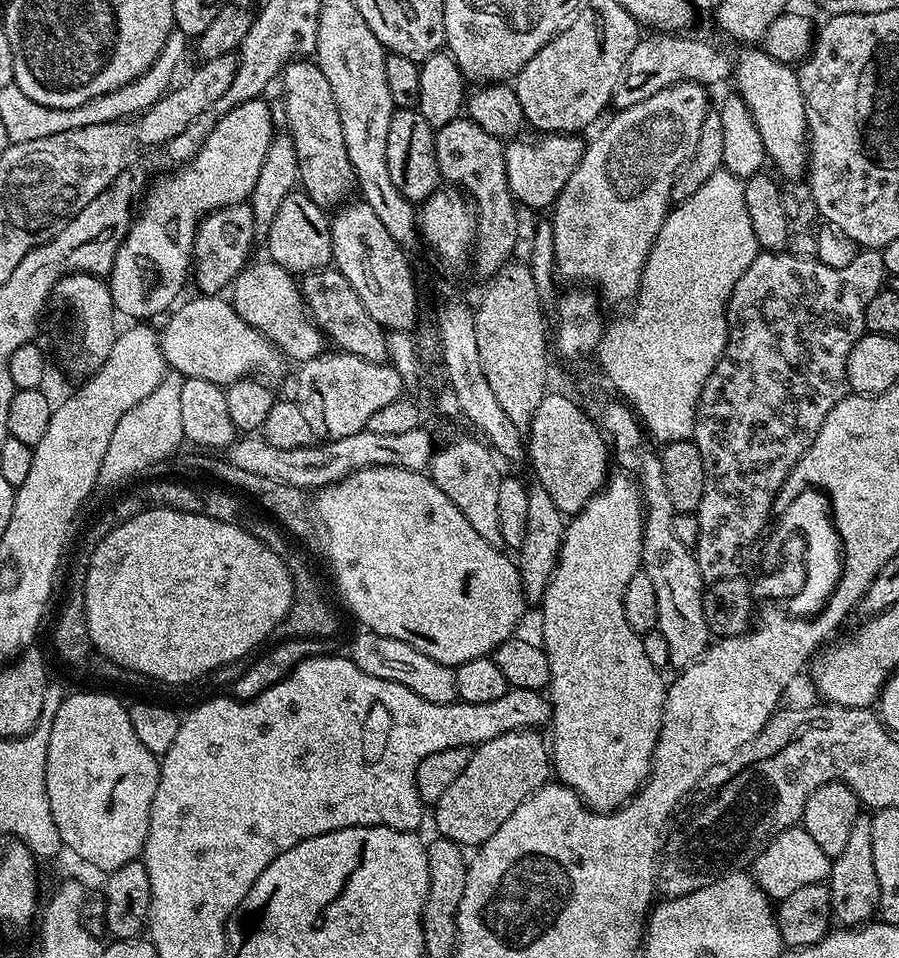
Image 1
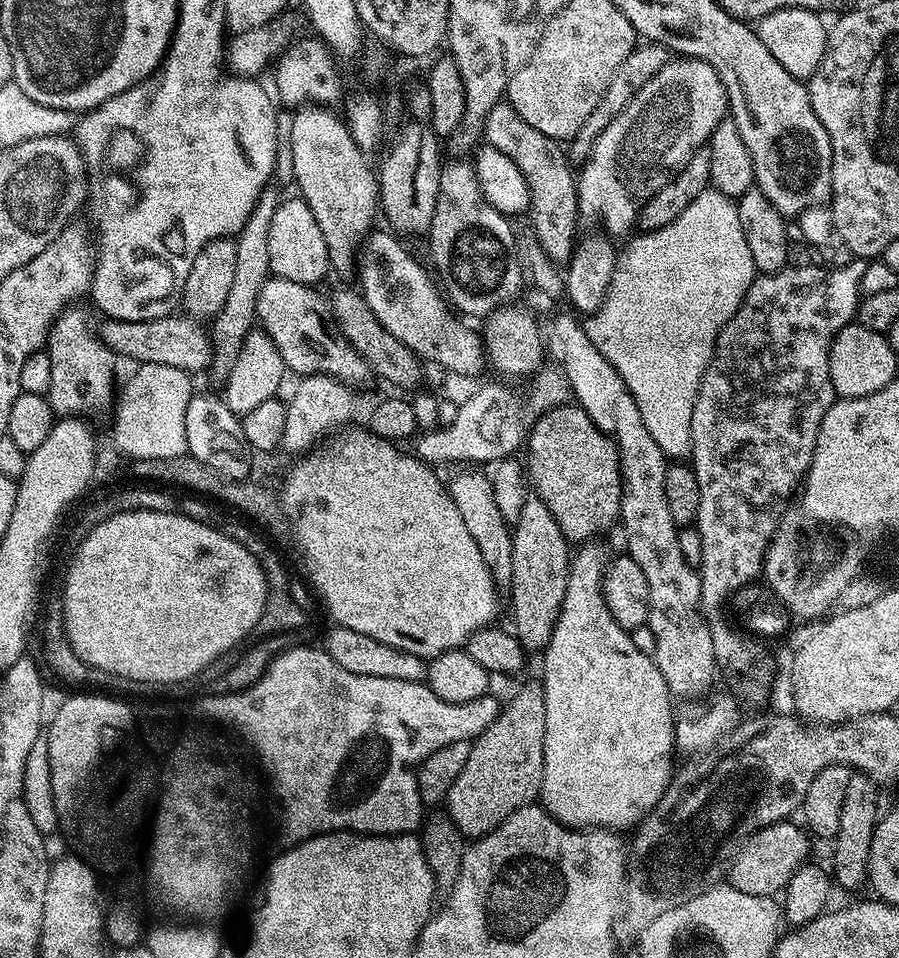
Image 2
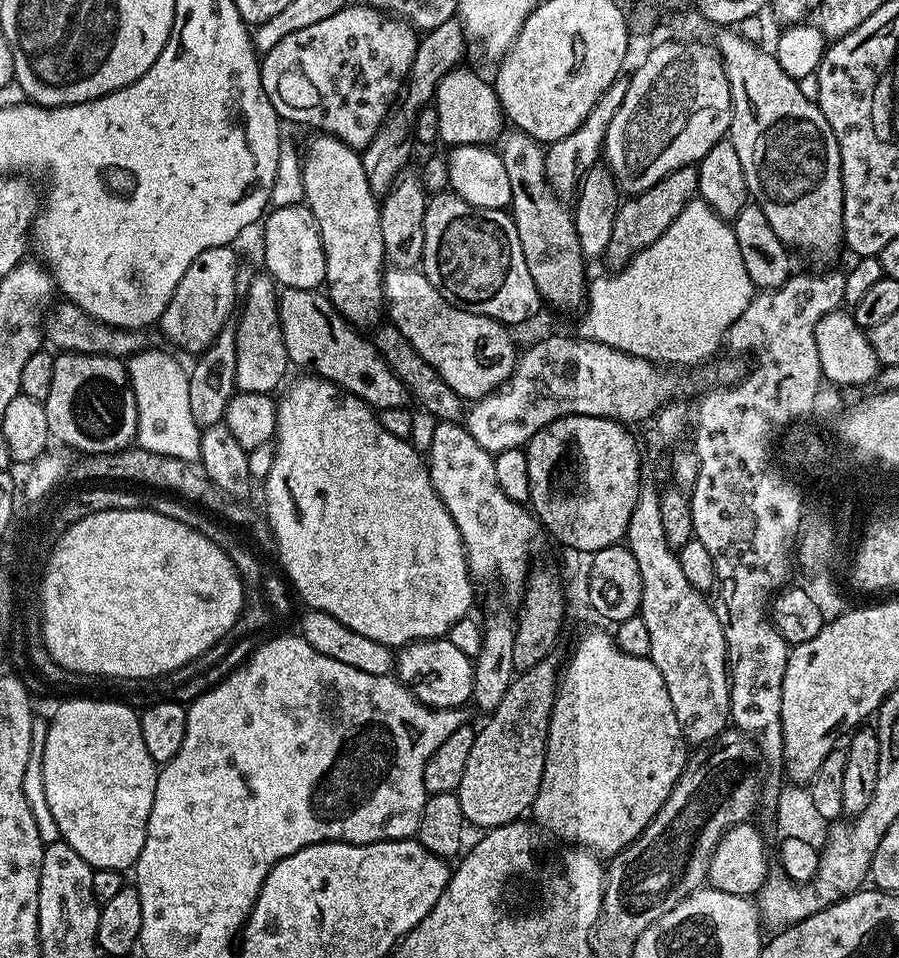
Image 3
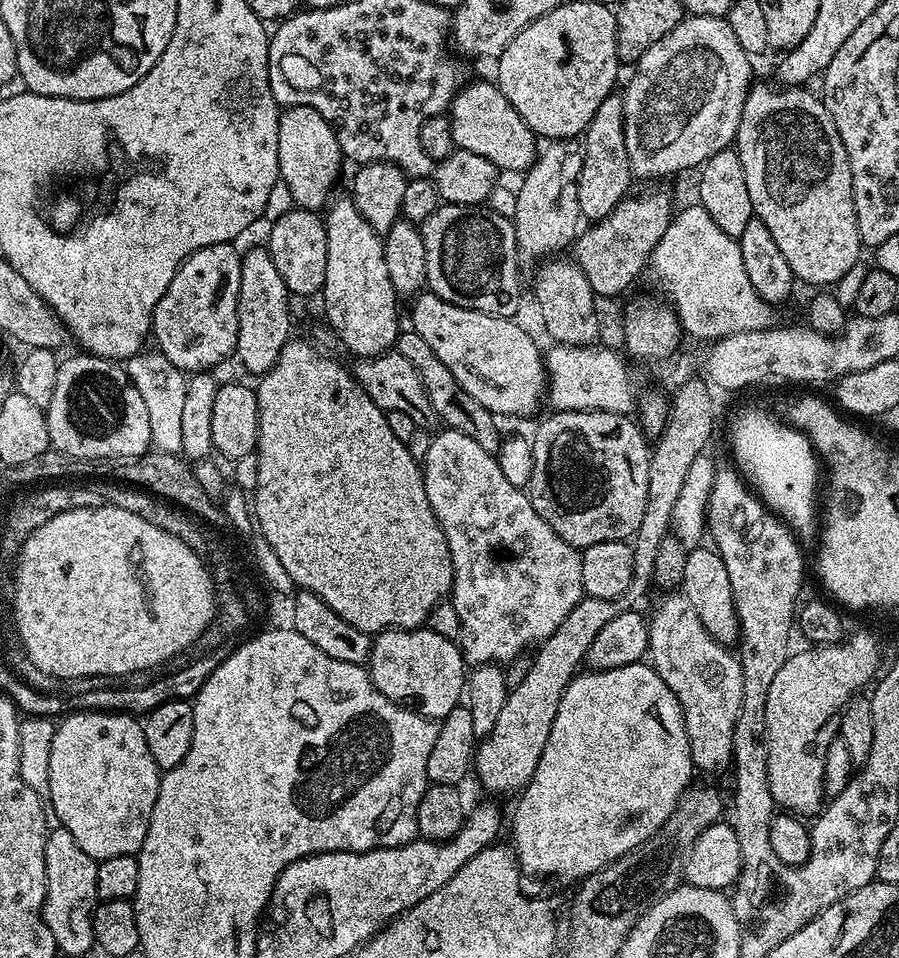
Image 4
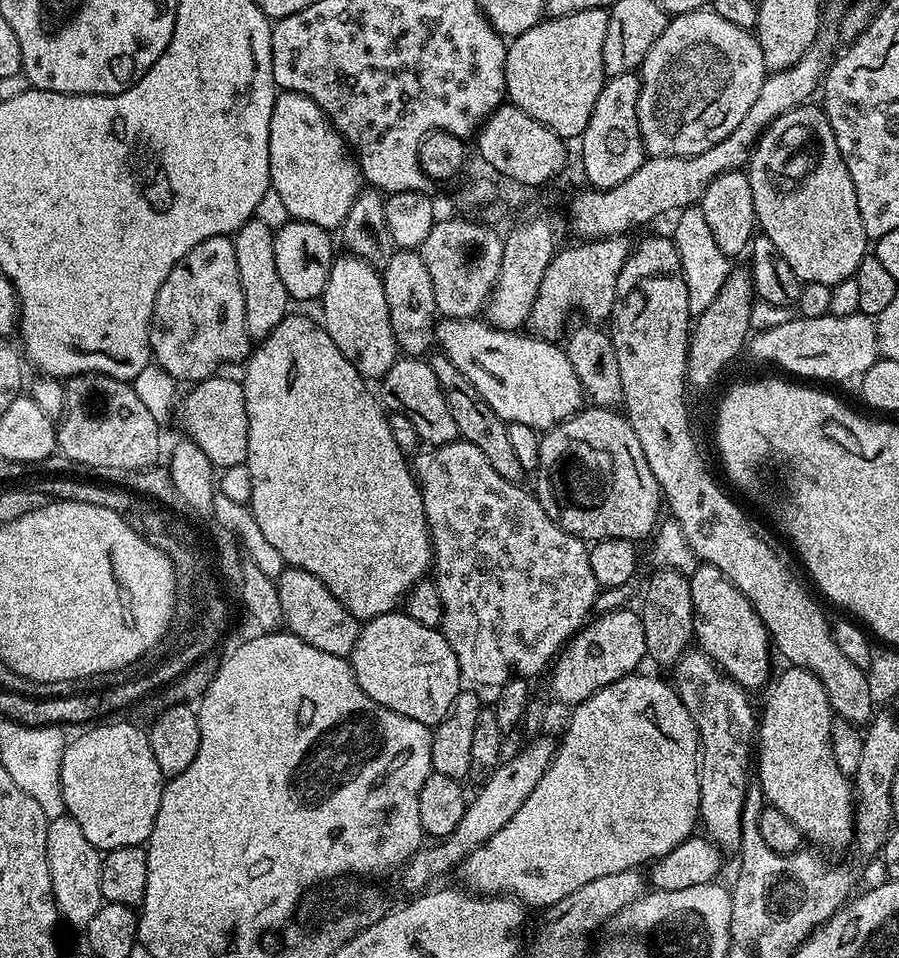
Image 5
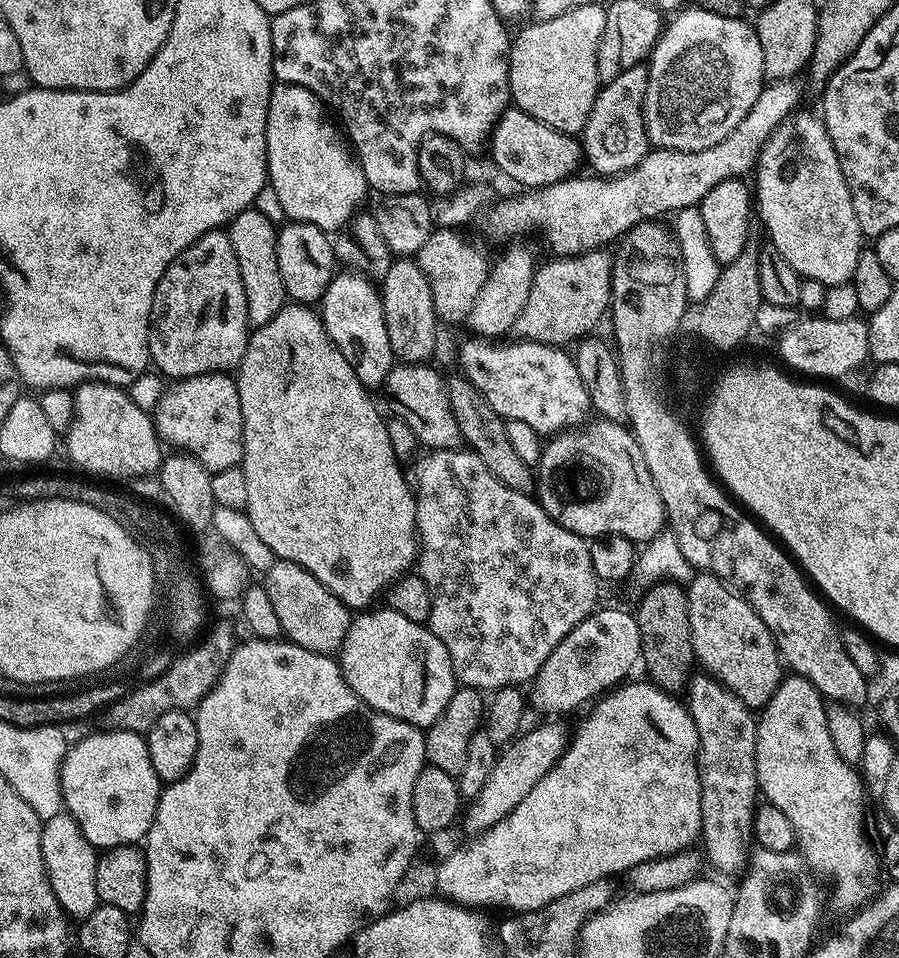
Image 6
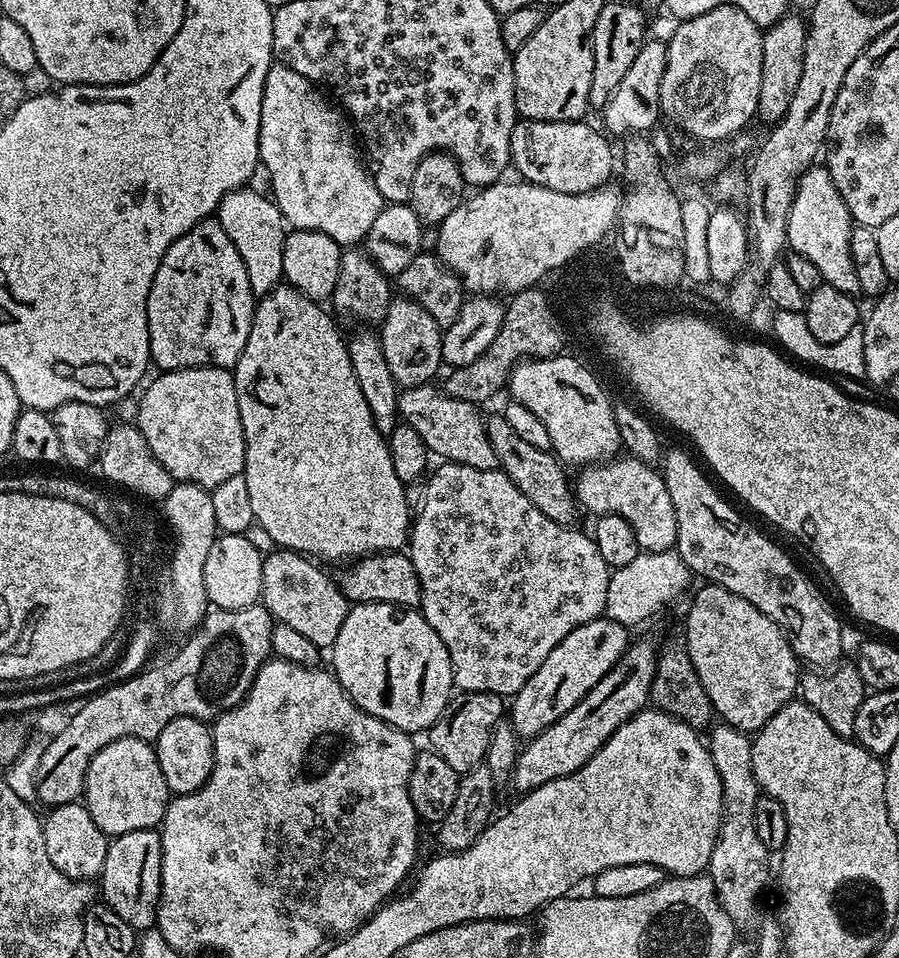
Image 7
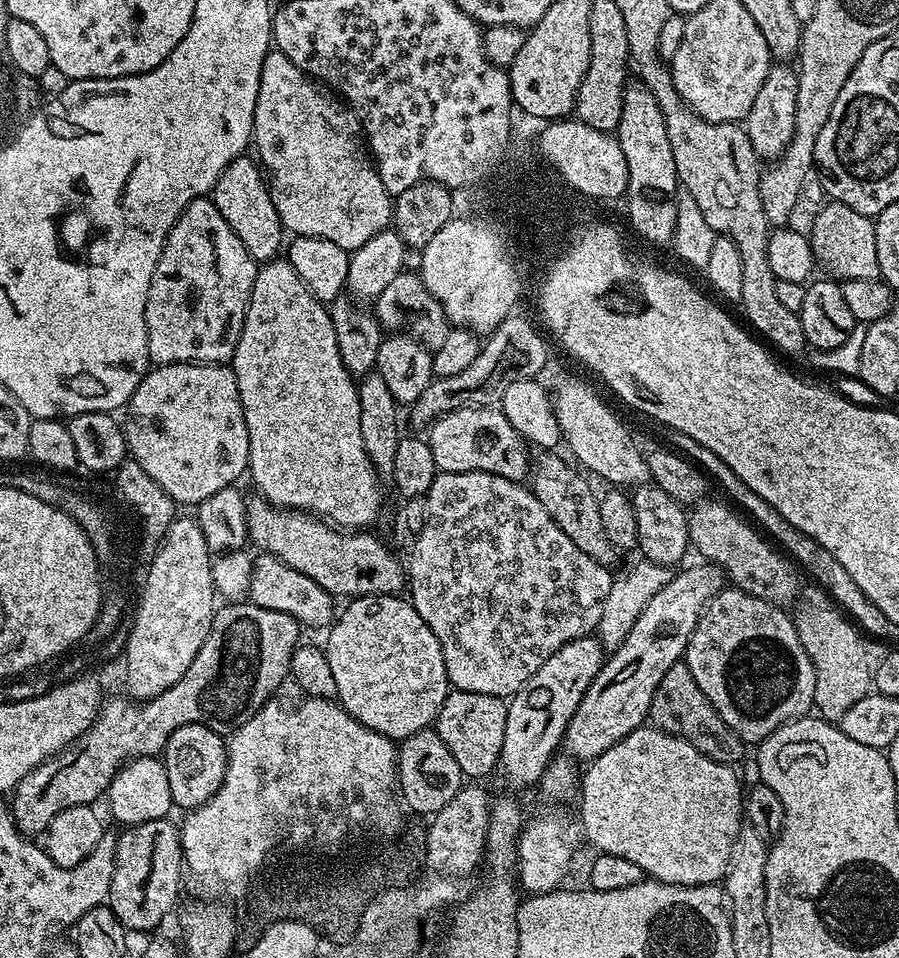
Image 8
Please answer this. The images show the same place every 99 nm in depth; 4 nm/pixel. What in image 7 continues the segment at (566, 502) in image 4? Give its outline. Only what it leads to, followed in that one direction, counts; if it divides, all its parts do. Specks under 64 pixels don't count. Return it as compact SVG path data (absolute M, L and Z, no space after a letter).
M624 454L607 462L581 467L577 472L580 473L574 476L574 495L581 505L591 500L604 500L599 511L626 518L630 530L634 530L638 538L638 546L645 552L675 549L678 522L674 518L674 502L670 502L670 490L666 490L663 475L653 465Z

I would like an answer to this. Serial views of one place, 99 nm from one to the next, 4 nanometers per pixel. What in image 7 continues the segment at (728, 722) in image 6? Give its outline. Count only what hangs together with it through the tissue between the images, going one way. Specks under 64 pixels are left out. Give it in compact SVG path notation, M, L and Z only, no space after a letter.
M720 722L708 734L708 753L712 756L714 770L718 770L718 778L724 787L724 820L720 824L720 833L706 872L714 882L714 890L720 899L722 910L726 910L733 924L743 926L755 918L760 891L768 880L770 849L762 842L762 838L758 838L758 830L754 830L754 806L762 793L754 778L749 733L740 732Z

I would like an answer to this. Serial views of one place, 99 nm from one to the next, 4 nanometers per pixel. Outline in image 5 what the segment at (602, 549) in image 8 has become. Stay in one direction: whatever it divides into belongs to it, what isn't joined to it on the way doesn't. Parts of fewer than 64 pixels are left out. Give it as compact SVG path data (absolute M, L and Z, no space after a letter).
M433 351L427 357L427 361L434 370L434 378L438 378L438 386L446 398L446 406L450 408L454 426L458 426L460 436L478 446L478 450L486 454L490 466L494 466L494 470L498 470L502 478L513 482L519 481L522 469L518 458L514 455L514 446L510 446L508 424L501 420L499 414L478 394L478 390L474 390L474 386L464 377L462 370L458 370L458 366L454 366L454 362L450 362L450 358L446 358L443 352Z

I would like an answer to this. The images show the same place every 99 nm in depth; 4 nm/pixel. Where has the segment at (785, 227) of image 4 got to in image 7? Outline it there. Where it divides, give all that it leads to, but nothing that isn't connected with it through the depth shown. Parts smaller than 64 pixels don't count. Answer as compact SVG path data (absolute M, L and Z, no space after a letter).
M813 166L802 173L788 215L788 248L795 255L806 258L806 262L814 262L823 283L856 298L861 295L860 283L852 257L848 254L853 227L853 218L848 213L846 202L838 194L827 167Z

